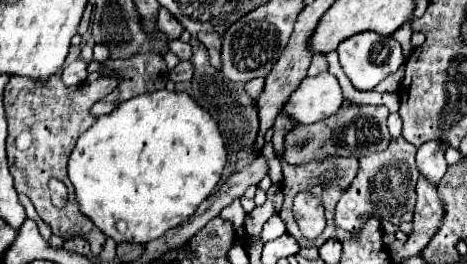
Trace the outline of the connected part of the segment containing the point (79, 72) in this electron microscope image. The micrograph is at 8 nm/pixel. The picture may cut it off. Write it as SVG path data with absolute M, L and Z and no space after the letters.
M76 59L72 65L68 65L62 71L62 81L66 81L66 85L78 85L78 83L86 81L86 77L88 77L86 67L88 67L88 61Z

